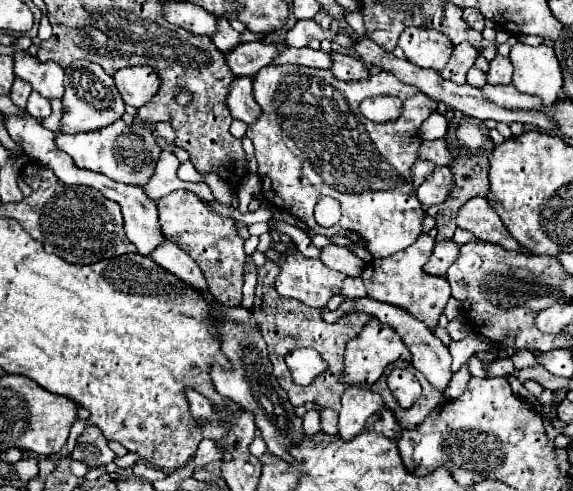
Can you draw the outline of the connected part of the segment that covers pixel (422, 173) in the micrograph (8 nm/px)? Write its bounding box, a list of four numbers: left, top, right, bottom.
[411,159,434,185]

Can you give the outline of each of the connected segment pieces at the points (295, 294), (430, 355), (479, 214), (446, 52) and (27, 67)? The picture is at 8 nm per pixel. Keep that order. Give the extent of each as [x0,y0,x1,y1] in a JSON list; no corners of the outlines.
[[266,249,346,307],[356,297,452,395],[456,197,526,251],[398,27,452,71],[14,55,64,101]]

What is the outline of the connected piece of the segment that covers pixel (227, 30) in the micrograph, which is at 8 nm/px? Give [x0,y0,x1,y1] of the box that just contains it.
[212,19,242,53]

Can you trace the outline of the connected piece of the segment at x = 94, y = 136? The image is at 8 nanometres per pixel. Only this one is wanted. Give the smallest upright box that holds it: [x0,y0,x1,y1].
[56,119,162,185]

